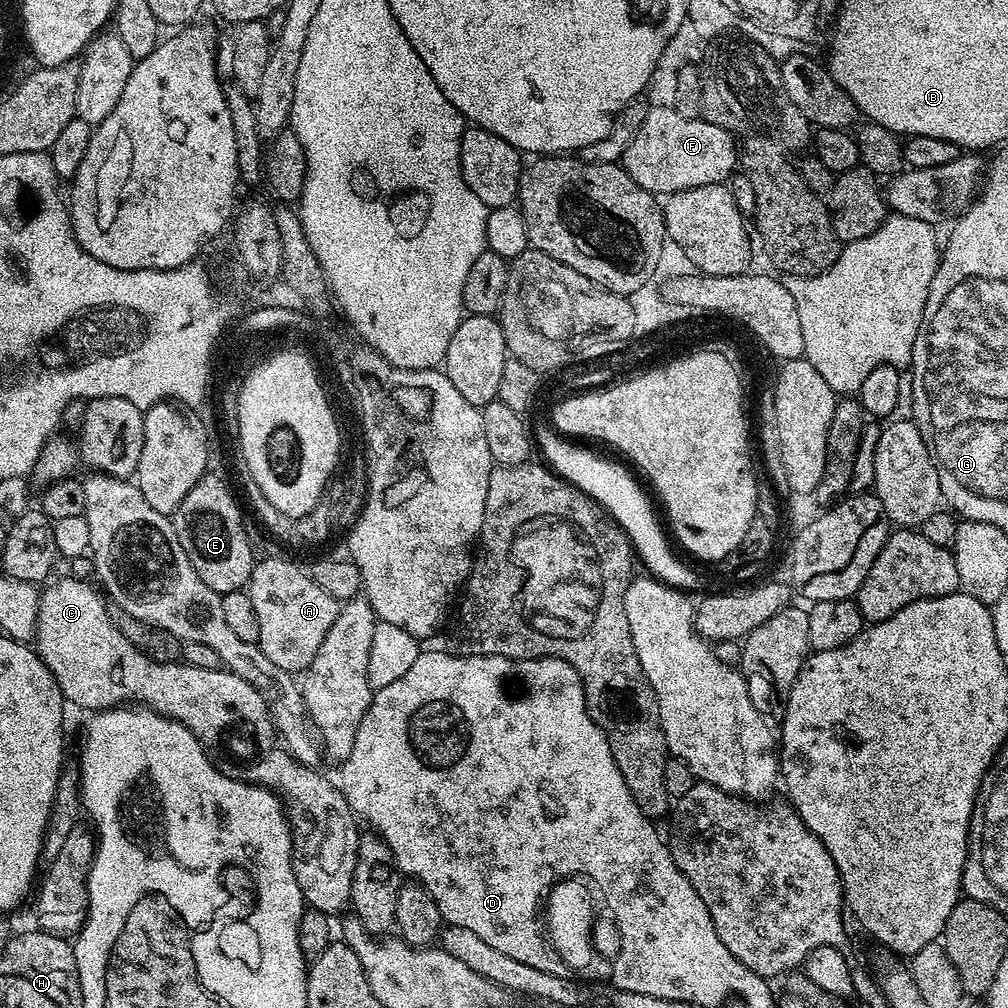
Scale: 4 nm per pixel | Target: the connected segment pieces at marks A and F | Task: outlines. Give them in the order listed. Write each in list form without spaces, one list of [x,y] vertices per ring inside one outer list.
[[[280,556],[253,563],[246,591],[250,602],[254,602],[254,614],[258,614],[258,645],[262,653],[283,670],[303,673],[338,617],[341,601],[330,598],[305,569],[303,572],[294,561]]]
[[[651,105],[642,127],[620,161],[630,178],[655,196],[669,196],[686,188],[729,181],[726,172],[734,160],[730,138],[713,124],[682,116],[672,106]]]

